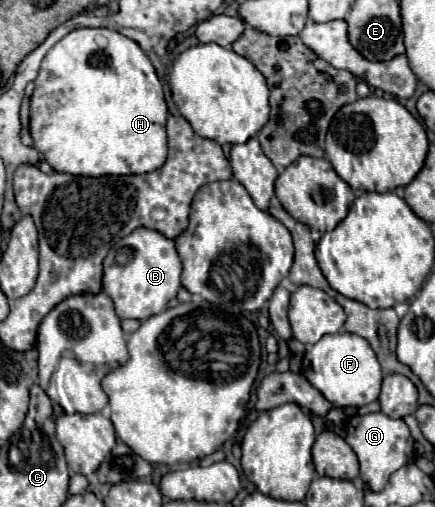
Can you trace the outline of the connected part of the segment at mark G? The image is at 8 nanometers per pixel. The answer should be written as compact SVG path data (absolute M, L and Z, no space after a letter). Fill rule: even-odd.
M382 412L350 418L348 428L346 428L346 442L356 452L358 462L360 462L360 480L370 490L382 490L388 478L396 470L400 470L400 466L406 466L414 458L414 440L410 436L406 422L388 418Z

